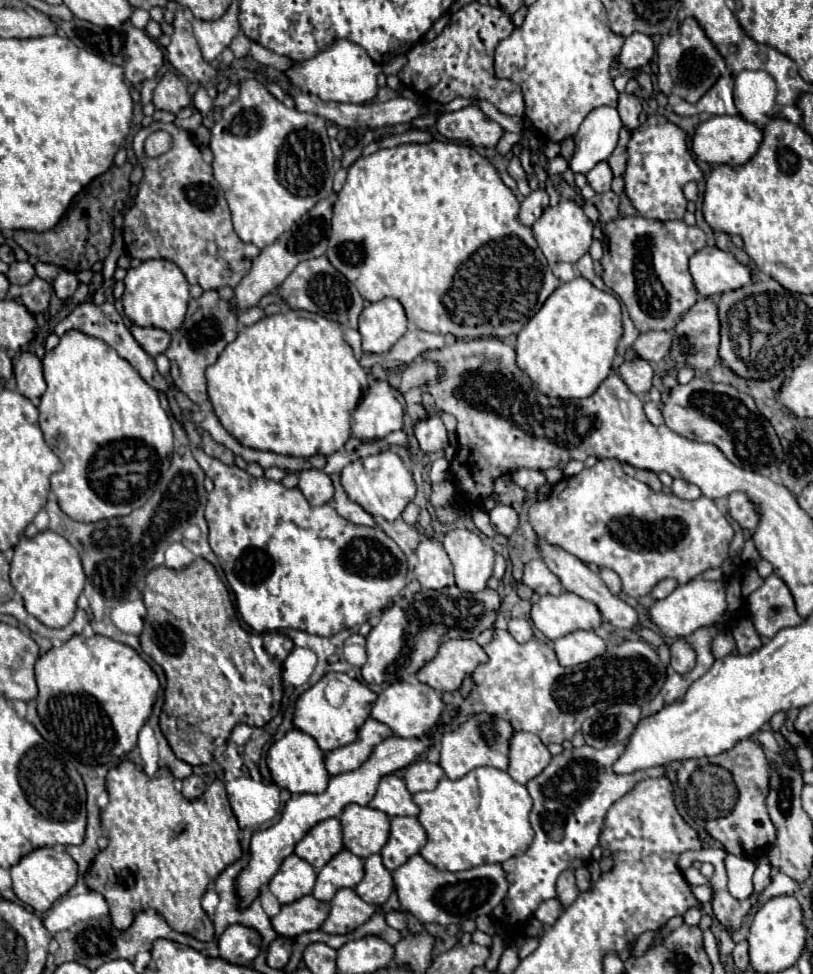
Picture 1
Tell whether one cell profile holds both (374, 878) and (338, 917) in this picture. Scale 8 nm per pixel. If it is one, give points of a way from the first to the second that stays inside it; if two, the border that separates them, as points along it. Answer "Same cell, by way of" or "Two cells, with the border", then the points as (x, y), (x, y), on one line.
Two cells, with the border (354, 888), (355, 893), (357, 893), (357, 895), (361, 897), (363, 901), (366, 901), (367, 903), (369, 903), (369, 905), (374, 905), (377, 907)

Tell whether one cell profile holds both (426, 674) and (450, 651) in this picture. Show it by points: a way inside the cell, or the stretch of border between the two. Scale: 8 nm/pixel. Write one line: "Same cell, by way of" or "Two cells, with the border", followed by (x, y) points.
Same cell, by way of (442, 667)

